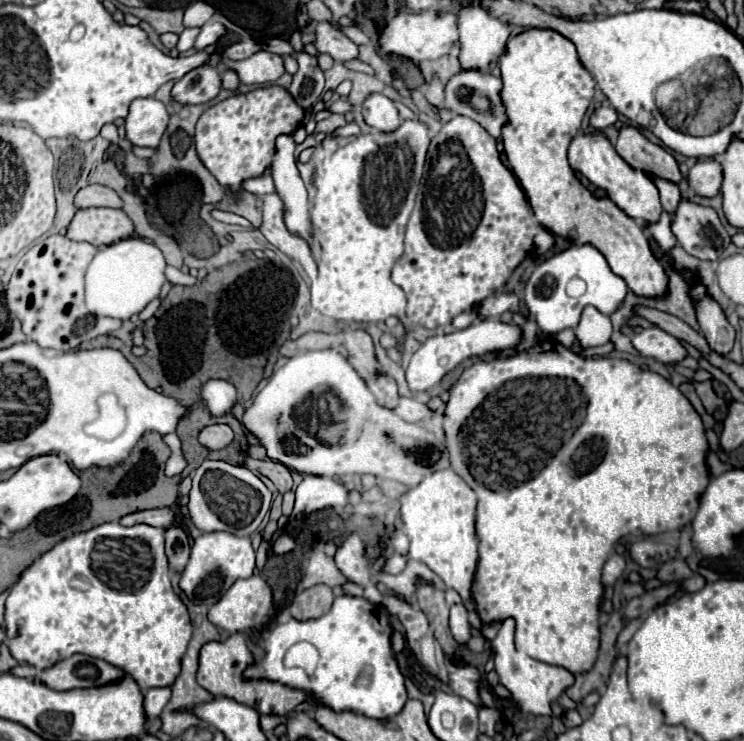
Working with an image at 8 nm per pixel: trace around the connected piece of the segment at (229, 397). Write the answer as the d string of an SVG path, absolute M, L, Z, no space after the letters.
M208 379L200 387L200 399L212 417L226 415L236 403L236 387L226 379Z

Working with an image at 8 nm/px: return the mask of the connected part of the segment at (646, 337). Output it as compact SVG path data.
M648 327L642 333L636 333L632 337L632 345L640 355L656 359L660 363L680 363L688 357L684 345L660 327Z

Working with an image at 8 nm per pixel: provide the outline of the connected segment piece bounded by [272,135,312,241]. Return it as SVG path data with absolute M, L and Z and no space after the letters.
M292 135L276 137L276 155L272 157L272 179L276 193L284 201L284 223L288 233L310 241L312 223L310 223L310 203L306 185L300 179L294 155Z

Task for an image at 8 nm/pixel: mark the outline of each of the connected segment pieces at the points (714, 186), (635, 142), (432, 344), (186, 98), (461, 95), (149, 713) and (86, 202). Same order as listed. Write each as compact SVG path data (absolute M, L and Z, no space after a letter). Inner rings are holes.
M698 161L688 175L688 185L696 195L702 197L714 197L720 191L722 185L722 167L718 161Z
M624 125L620 129L620 137L616 141L616 151L634 169L654 173L654 175L674 181L674 183L682 181L676 159L666 149L650 143L636 127Z
M484 319L476 325L470 325L468 329L462 331L454 331L450 335L436 335L430 337L422 343L422 347L412 355L410 365L406 369L406 381L410 391L426 391L434 385L440 383L440 379L452 371L458 363L462 363L466 357L474 357L474 355L484 355L488 351L500 351L500 349L510 349L516 347L522 339L522 331L516 325L508 325L502 323L498 319Z
M214 53L210 63L190 71L180 81L176 81L176 85L172 89L174 99L178 103L184 103L184 105L212 101L222 89L220 73L218 73L218 61L220 61L220 55Z
M458 71L446 85L446 99L444 105L458 115L466 115L480 123L494 139L502 137L502 127L508 123L508 115L504 111L504 103L500 99L502 79L492 77L488 71Z
M160 687L160 689L150 689L144 695L144 711L146 711L146 719L152 721L160 715L160 711L164 709L164 705L170 699L170 687Z
M88 185L86 189L80 189L76 195L76 205L78 207L122 207L122 199L114 189L102 187L102 185Z

